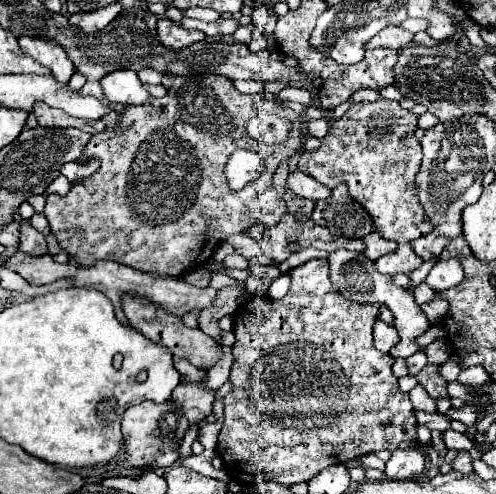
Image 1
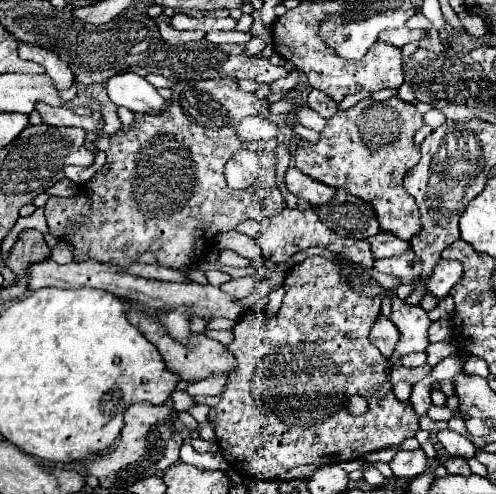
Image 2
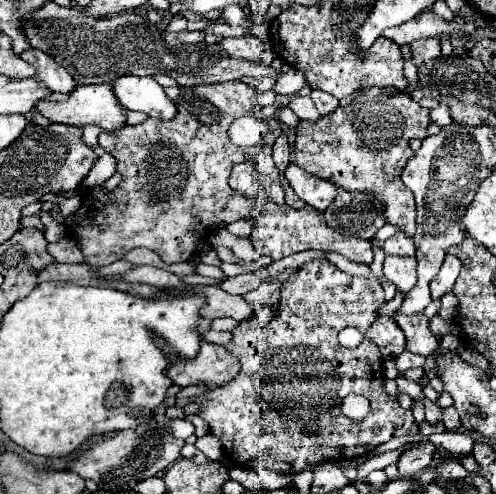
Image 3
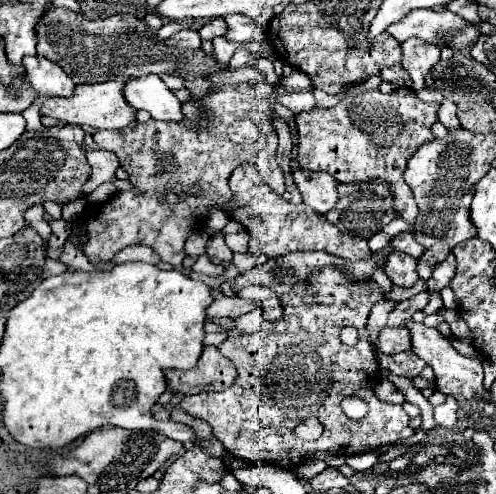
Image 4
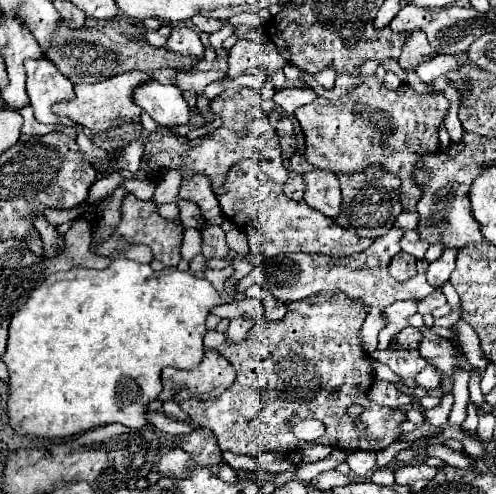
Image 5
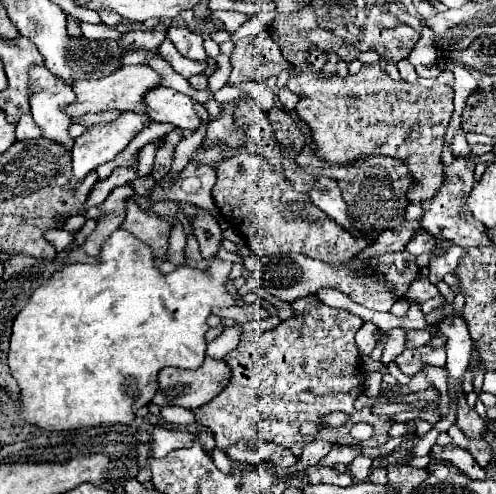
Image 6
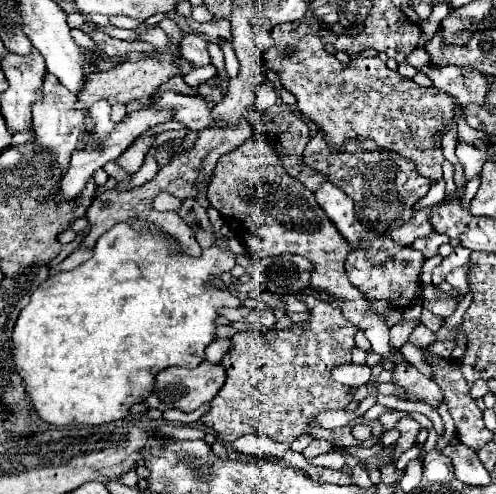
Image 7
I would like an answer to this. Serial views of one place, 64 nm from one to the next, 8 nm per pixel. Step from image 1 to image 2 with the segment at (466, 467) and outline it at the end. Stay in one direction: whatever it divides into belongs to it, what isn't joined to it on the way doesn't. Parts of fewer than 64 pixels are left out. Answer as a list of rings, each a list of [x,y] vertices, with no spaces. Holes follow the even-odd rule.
[[[448,458],[444,462],[444,466],[446,466],[448,474],[462,474],[462,476],[470,474],[470,468],[468,468],[468,464],[466,464],[464,458]]]

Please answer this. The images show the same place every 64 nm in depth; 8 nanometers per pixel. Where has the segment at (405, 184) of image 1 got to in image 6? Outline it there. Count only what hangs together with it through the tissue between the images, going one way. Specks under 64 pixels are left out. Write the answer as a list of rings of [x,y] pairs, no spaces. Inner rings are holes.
[[[310,48],[306,52],[306,66],[304,68],[292,66],[290,78],[286,84],[294,94],[300,96],[300,102],[296,104],[296,112],[312,128],[316,154],[334,164],[350,164],[356,158],[366,156],[366,154],[384,154],[384,156],[400,158],[408,164],[412,176],[420,184],[408,192],[408,200],[420,202],[420,200],[432,198],[434,192],[444,182],[442,178],[442,140],[444,140],[444,132],[448,128],[448,122],[454,110],[452,88],[440,86],[440,84],[434,88],[424,88],[420,84],[412,84],[404,80],[396,82],[386,74],[380,62],[362,64],[362,68],[356,74],[348,74],[346,78],[342,78],[338,72],[326,74],[324,72],[326,62],[328,62],[326,52],[318,48]]]

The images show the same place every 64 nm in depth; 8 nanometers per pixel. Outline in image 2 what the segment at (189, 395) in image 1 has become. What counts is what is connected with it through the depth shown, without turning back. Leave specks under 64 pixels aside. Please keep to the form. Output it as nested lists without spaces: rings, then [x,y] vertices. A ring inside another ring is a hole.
[[[174,392],[172,394],[172,402],[174,402],[174,408],[176,410],[188,410],[194,402],[192,402],[192,396],[188,396],[186,392]]]

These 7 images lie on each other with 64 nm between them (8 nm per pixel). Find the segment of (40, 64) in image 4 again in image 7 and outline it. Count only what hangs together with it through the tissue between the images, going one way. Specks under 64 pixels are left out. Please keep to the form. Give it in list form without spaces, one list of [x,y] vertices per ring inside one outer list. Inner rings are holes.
[[[52,74],[44,76],[44,84],[42,84],[42,92],[44,92],[44,100],[32,104],[32,116],[34,116],[34,142],[40,144],[42,148],[48,148],[54,156],[56,162],[62,170],[62,174],[68,170],[70,164],[70,156],[80,150],[80,142],[86,136],[86,126],[84,126],[84,110],[76,110],[74,102],[78,100],[72,92],[68,92],[68,88],[64,88]]]

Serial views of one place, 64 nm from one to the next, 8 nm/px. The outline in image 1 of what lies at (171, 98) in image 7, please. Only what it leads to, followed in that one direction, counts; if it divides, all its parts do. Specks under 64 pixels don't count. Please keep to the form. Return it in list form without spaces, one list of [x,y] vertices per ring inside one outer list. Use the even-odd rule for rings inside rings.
[[[118,70],[110,72],[100,80],[102,90],[110,102],[118,102],[124,106],[138,106],[152,100],[148,88],[140,82],[138,74],[132,70]]]

